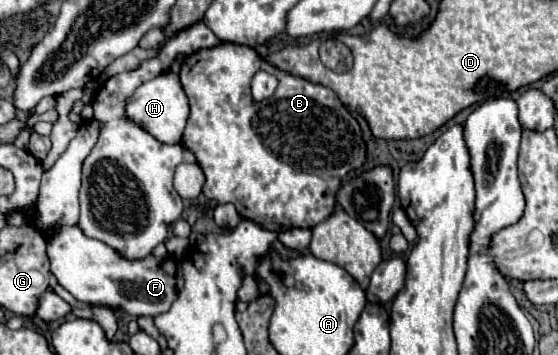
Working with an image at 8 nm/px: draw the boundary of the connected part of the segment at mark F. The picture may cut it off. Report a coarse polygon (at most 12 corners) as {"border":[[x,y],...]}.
{"border":[[66,225],[50,269],[78,301],[134,317],[166,313],[182,291],[174,255],[130,261]]}

